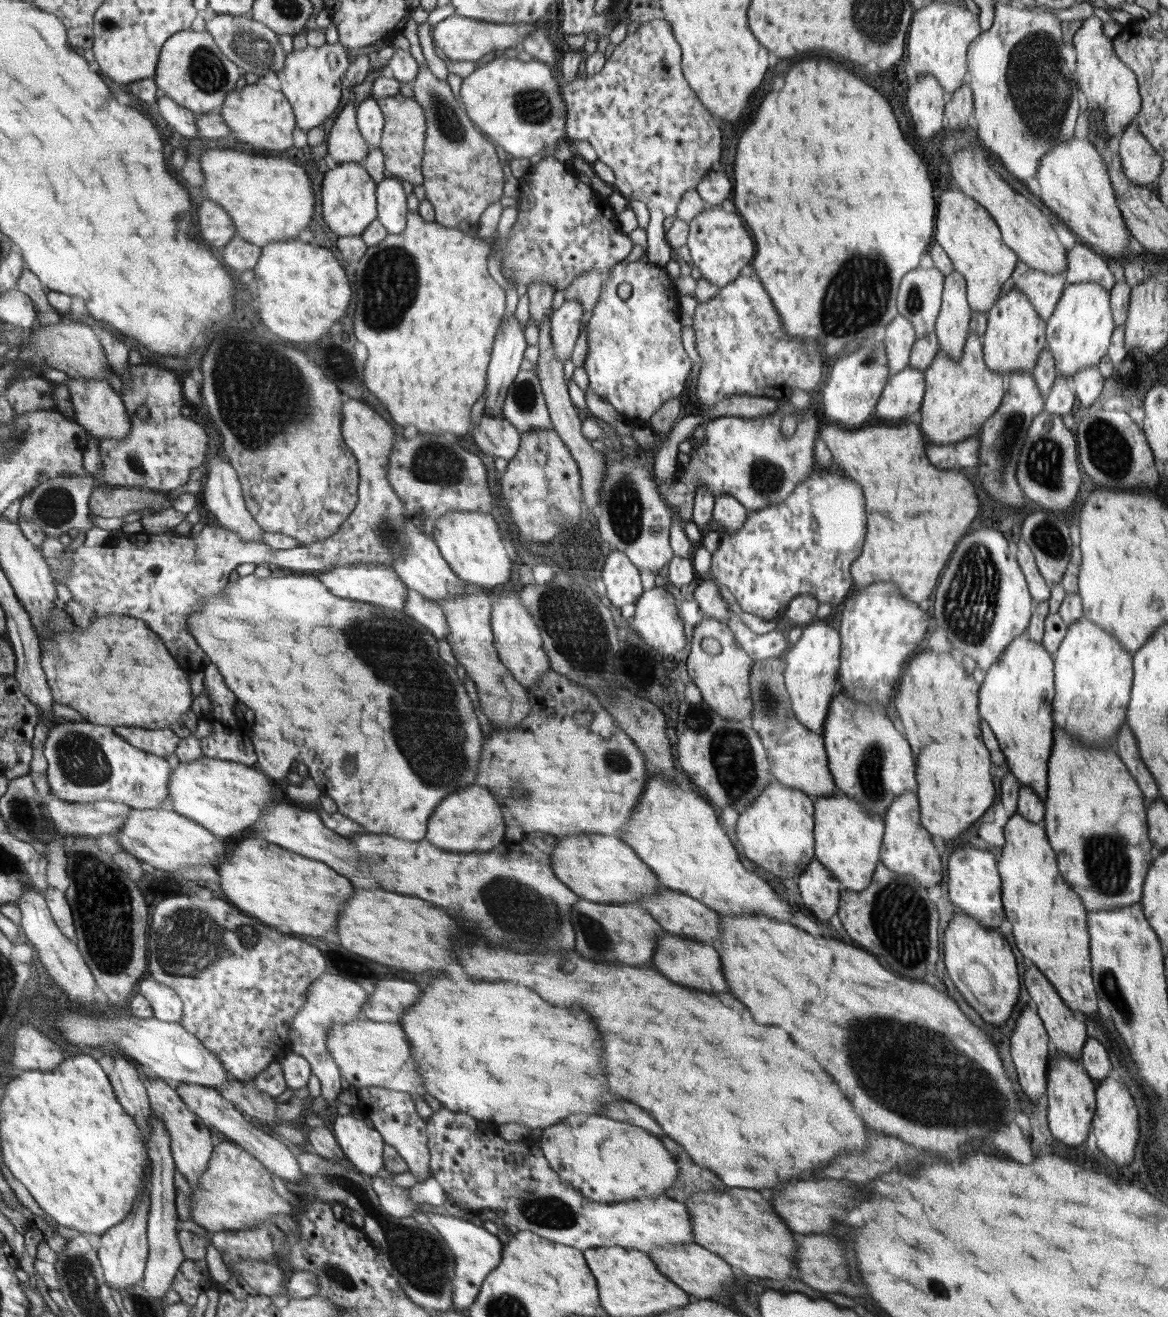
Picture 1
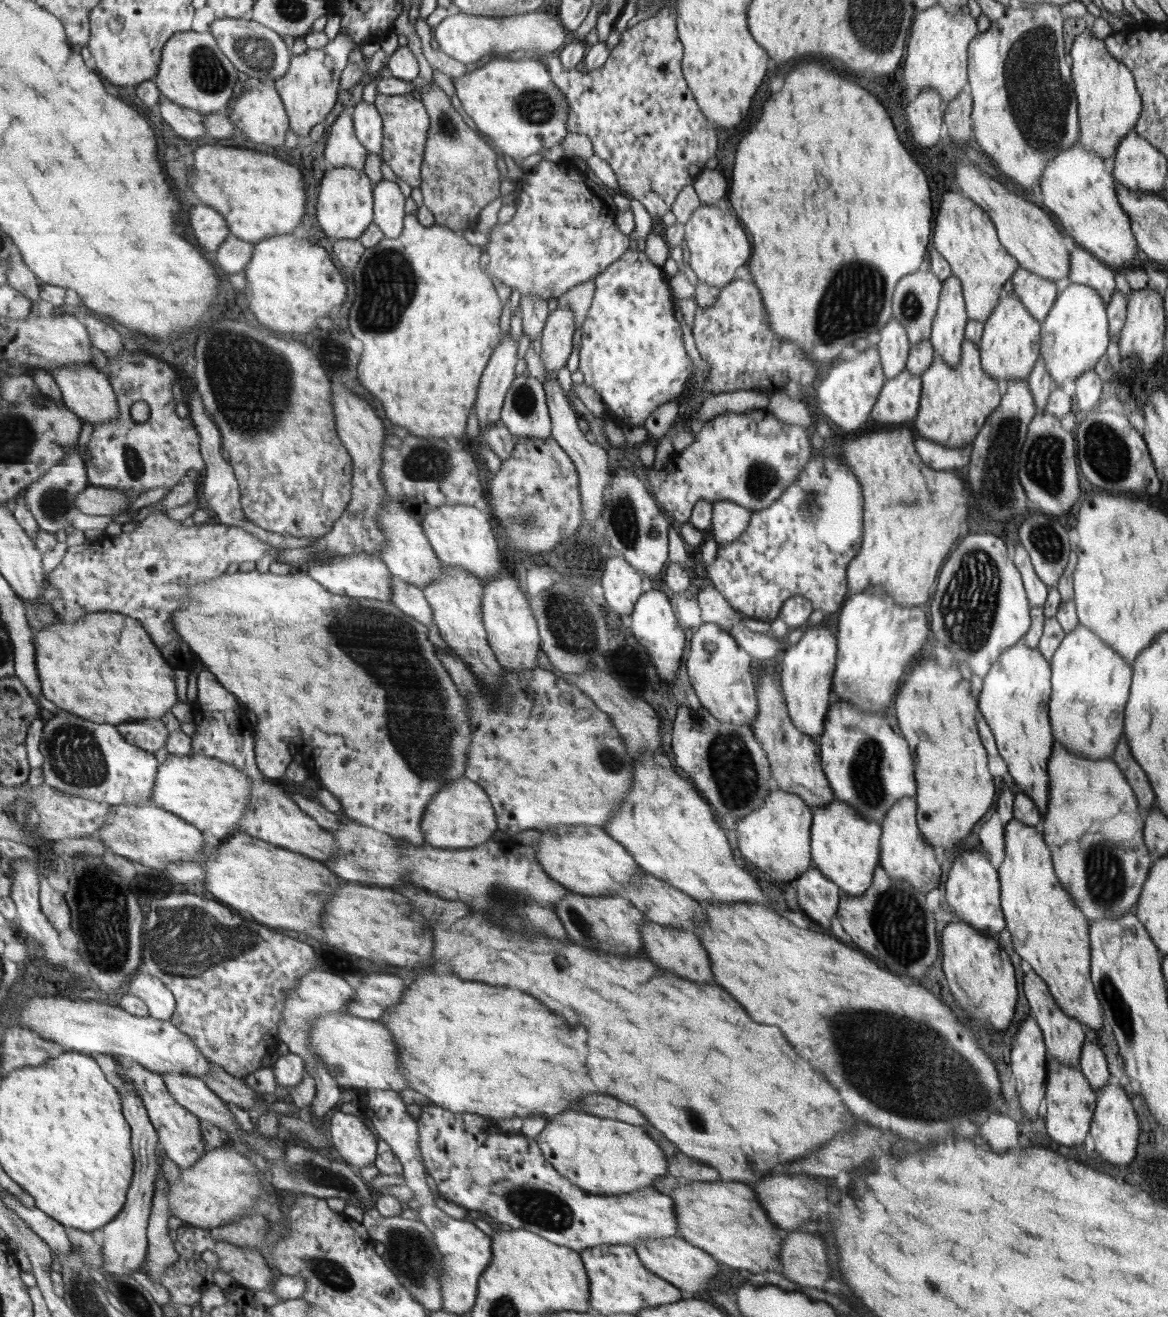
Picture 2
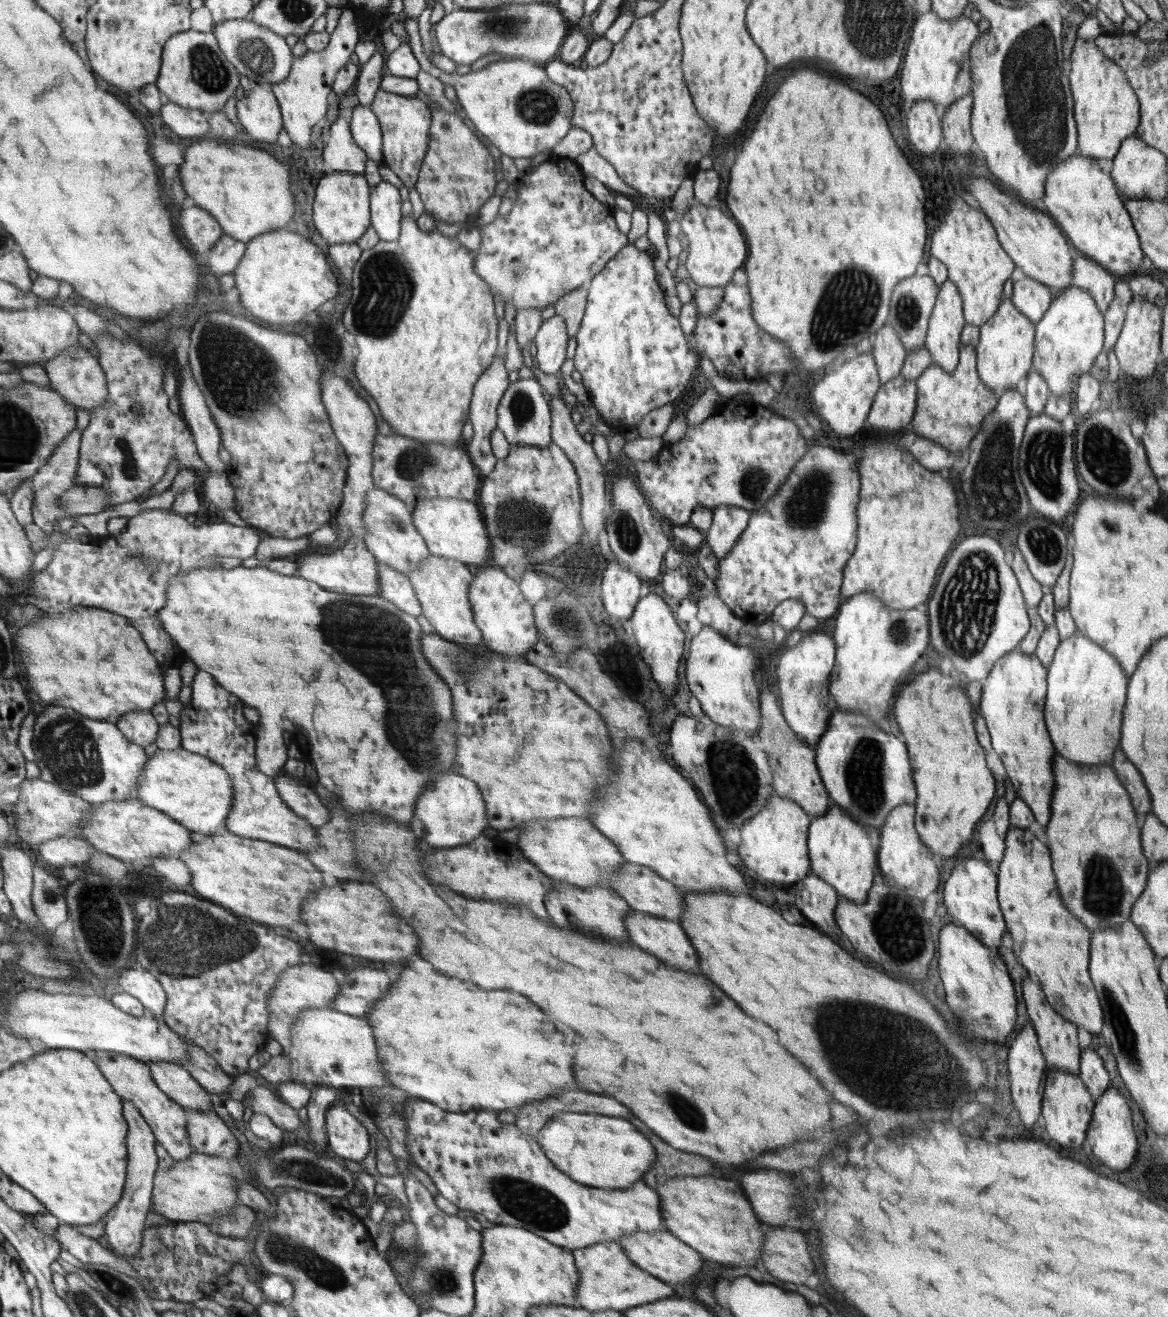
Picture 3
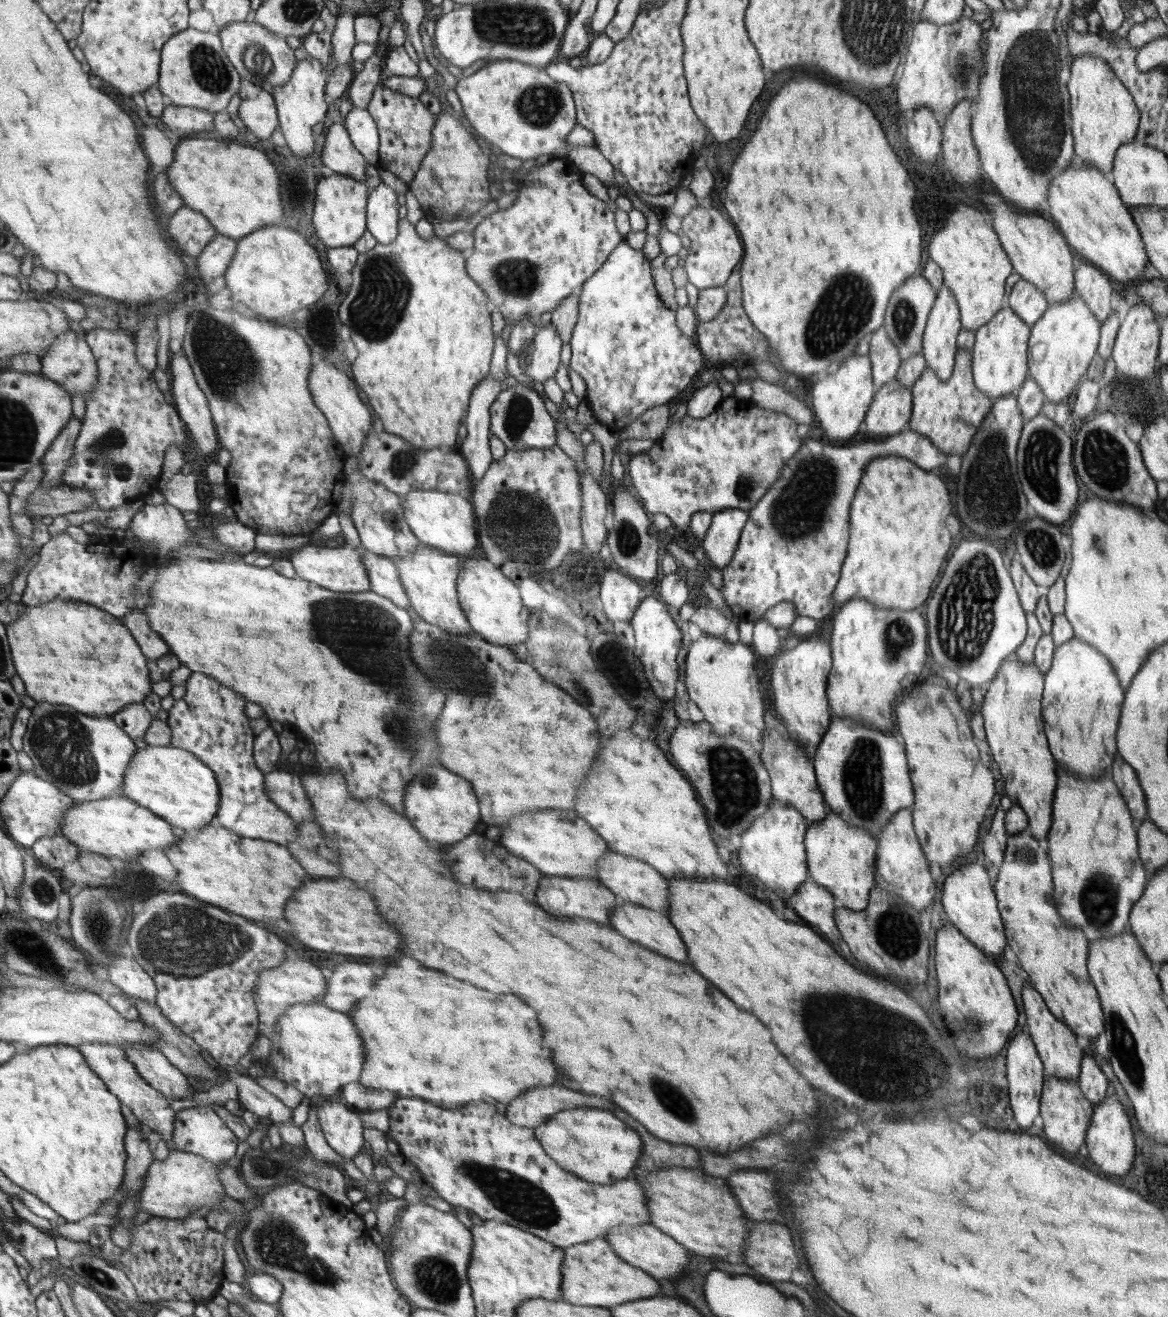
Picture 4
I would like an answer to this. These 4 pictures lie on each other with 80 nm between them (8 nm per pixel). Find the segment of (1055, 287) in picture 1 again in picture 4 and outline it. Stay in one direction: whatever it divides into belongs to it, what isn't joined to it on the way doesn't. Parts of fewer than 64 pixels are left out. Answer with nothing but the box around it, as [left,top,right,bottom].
[1008,279,1049,326]

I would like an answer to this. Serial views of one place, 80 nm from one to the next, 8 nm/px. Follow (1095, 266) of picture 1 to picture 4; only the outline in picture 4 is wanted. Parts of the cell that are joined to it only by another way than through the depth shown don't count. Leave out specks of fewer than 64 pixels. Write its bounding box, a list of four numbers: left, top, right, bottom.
[1074,264,1113,324]

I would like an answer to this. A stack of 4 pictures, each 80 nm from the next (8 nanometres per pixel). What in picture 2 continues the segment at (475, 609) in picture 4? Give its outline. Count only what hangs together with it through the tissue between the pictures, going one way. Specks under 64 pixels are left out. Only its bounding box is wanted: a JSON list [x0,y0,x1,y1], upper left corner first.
[482,573,541,670]

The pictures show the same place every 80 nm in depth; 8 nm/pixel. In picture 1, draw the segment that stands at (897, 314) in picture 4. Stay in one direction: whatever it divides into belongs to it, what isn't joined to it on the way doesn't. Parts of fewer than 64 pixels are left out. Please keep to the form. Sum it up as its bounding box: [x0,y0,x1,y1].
[895,267,944,339]

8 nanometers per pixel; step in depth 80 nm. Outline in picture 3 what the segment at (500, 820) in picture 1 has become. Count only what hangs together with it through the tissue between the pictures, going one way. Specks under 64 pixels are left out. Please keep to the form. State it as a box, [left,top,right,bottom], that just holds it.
[411,773,489,848]

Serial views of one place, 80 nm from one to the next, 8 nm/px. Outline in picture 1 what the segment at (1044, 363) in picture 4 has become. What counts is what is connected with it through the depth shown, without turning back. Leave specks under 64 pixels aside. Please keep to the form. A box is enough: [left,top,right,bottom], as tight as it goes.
[1046,283,1115,377]

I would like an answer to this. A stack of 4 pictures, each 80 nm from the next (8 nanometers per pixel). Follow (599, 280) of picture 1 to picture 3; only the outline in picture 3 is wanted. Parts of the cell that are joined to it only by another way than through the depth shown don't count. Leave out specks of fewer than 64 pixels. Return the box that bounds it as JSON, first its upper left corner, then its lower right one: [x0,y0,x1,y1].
[555,286,588,358]

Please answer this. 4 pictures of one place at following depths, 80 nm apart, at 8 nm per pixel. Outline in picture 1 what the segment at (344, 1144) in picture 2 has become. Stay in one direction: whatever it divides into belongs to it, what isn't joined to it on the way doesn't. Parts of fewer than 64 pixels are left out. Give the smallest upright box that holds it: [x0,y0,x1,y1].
[333,1115,385,1177]

